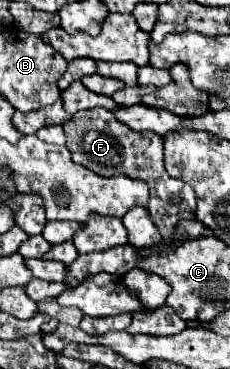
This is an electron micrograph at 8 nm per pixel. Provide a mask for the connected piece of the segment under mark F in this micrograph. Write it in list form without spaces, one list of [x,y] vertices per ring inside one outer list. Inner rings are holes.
[[[95,107],[87,111],[75,113],[67,123],[63,123],[67,135],[67,149],[71,159],[77,165],[91,169],[97,175],[121,175],[121,173],[99,173],[99,171],[123,171],[123,175],[131,179],[141,179],[149,183],[151,199],[149,199],[149,215],[163,239],[173,239],[179,221],[195,219],[195,191],[187,187],[181,179],[167,175],[163,167],[163,137],[151,131],[135,133],[127,125],[119,123],[111,111]],[[179,195],[183,201],[179,205],[169,205],[169,199]]]

